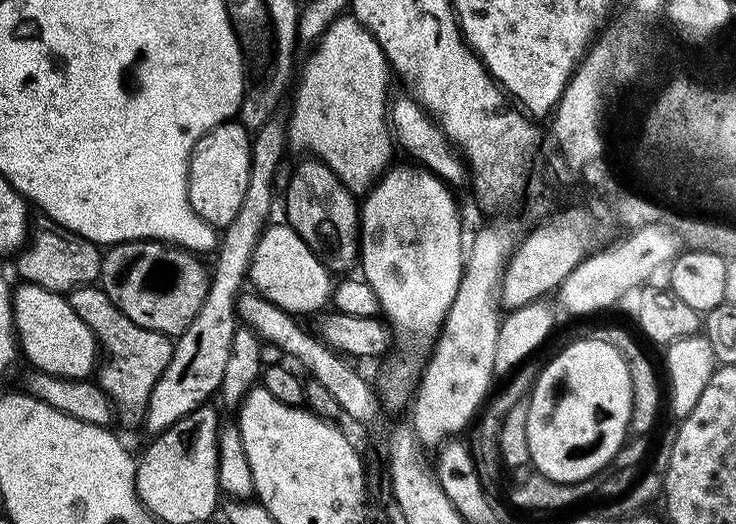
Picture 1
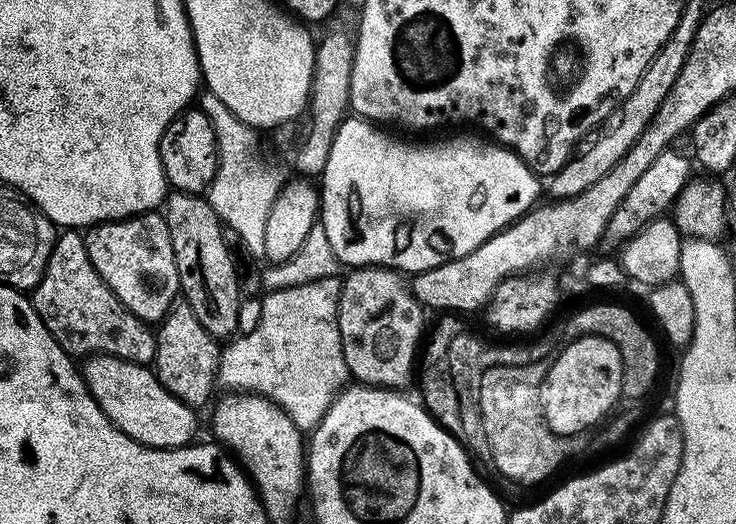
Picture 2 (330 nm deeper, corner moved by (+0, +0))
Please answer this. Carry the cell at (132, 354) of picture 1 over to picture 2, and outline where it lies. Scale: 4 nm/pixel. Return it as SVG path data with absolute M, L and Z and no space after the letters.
M64 230L57 235L46 270L31 289L30 299L38 318L42 318L42 326L50 330L54 342L73 358L99 354L117 356L145 366L156 359L155 331L126 310L126 306L118 302L114 290L102 282L98 270L94 270L90 262L90 254L86 254L84 238L79 231Z

